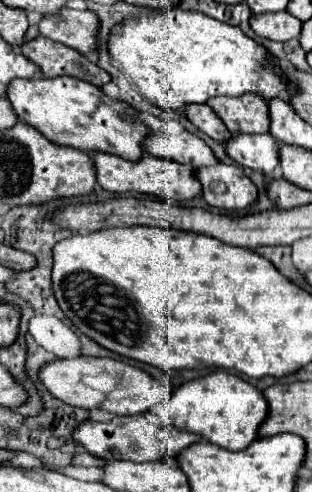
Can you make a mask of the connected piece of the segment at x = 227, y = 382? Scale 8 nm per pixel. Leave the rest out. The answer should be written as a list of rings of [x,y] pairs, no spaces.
[[[212,371],[208,375],[182,383],[174,389],[168,401],[162,401],[148,411],[156,413],[162,421],[168,421],[178,429],[202,435],[206,441],[218,447],[224,447],[228,451],[242,451],[256,439],[258,427],[268,413],[266,407],[268,403],[264,395],[254,385],[226,371]]]

